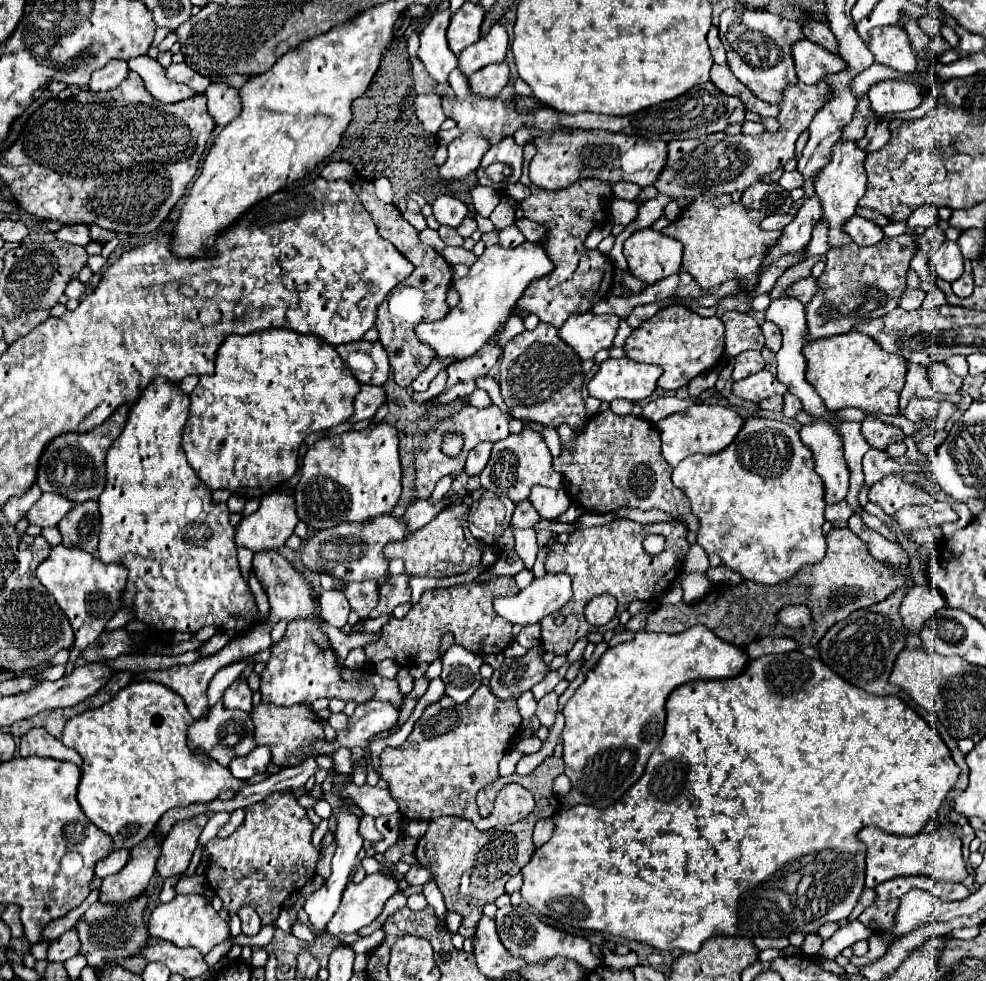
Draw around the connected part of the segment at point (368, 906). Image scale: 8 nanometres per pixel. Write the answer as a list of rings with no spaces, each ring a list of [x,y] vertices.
[[[383,872],[369,874],[359,884],[349,882],[343,890],[341,904],[329,920],[325,932],[333,936],[359,932],[363,926],[371,924],[381,914],[383,904],[395,892],[397,882],[393,878],[387,878]]]

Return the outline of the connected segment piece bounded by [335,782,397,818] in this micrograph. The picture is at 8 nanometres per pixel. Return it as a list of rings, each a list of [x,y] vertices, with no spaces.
[[[355,782],[349,784],[335,784],[343,798],[351,798],[365,814],[379,818],[397,812],[397,802],[391,798],[389,790],[381,790],[377,786],[357,786]]]

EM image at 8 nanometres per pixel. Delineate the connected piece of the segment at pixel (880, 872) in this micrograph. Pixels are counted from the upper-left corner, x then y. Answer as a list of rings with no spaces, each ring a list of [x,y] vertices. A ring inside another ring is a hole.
[[[867,826],[857,836],[867,846],[865,888],[875,888],[885,880],[913,874],[925,874],[931,876],[933,880],[951,880],[951,882],[963,882],[967,878],[967,866],[961,856],[961,840],[957,834],[951,834],[945,828],[937,828],[929,834],[921,832],[915,836],[895,836],[875,826]]]

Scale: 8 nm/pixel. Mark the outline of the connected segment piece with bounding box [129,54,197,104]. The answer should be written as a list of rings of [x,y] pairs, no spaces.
[[[147,54],[137,56],[137,58],[129,58],[129,68],[135,70],[143,78],[151,96],[163,104],[173,104],[173,102],[181,102],[185,98],[197,96],[197,92],[189,90],[189,86],[169,82],[165,78],[165,68],[157,60],[149,58]]]

